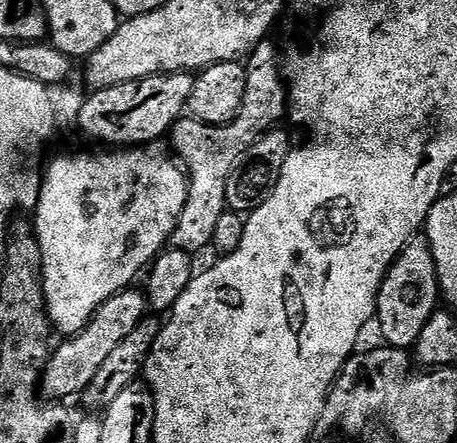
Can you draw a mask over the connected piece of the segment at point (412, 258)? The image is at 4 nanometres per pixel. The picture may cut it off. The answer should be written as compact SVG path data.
M424 236L412 238L404 245L404 251L392 261L378 292L375 321L380 322L380 334L384 337L381 339L389 346L411 351L418 336L422 336L422 328L426 328L441 302L438 268L431 241Z

